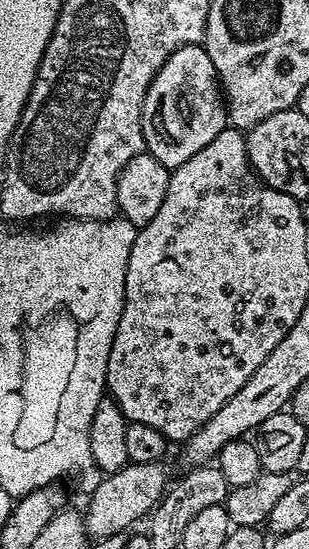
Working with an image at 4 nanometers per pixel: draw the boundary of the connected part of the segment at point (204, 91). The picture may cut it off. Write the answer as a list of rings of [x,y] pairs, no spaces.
[[[202,44],[186,45],[169,55],[169,59],[157,71],[143,104],[143,144],[146,152],[152,153],[167,169],[181,167],[185,159],[193,159],[201,147],[213,143],[223,129],[228,128],[227,107],[221,92],[219,78],[215,76],[213,59],[209,59]]]

